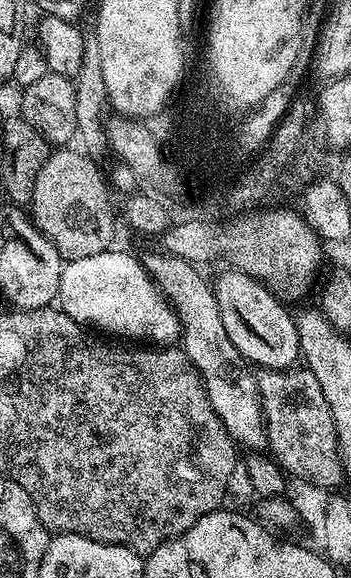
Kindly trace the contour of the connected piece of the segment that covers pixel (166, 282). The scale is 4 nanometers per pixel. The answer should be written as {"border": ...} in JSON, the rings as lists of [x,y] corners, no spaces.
{"border":[[[159,249],[155,251],[153,255],[142,256],[143,268],[169,300],[179,319],[181,350],[199,372],[203,388],[207,390],[209,405],[213,405],[221,425],[225,425],[236,445],[248,447],[246,450],[251,453],[262,452],[267,447],[267,424],[263,421],[263,406],[259,400],[259,381],[233,341],[229,341],[229,333],[225,333],[212,280],[207,280],[196,264]]]}

